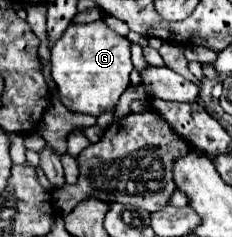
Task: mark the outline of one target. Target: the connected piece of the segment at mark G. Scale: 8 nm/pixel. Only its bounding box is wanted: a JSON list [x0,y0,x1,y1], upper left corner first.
[51,20,133,118]

